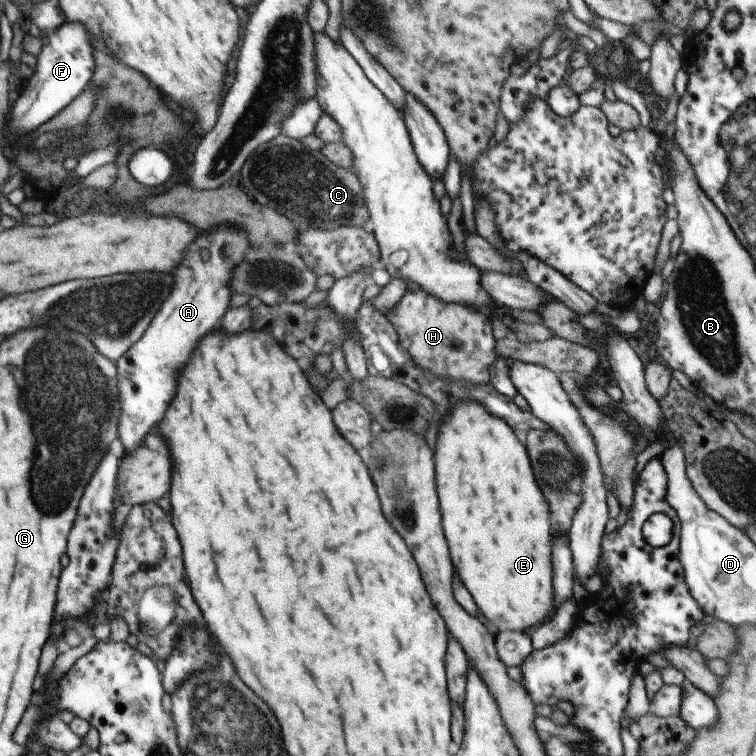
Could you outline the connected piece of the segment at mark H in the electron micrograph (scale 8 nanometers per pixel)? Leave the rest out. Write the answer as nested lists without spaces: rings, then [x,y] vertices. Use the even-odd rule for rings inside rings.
[[[419,289],[416,292],[406,290],[385,318],[394,326],[399,346],[408,352],[417,366],[429,369],[435,377],[445,380],[476,385],[488,382],[488,370],[495,362],[496,347],[491,324],[483,311],[439,300]]]

